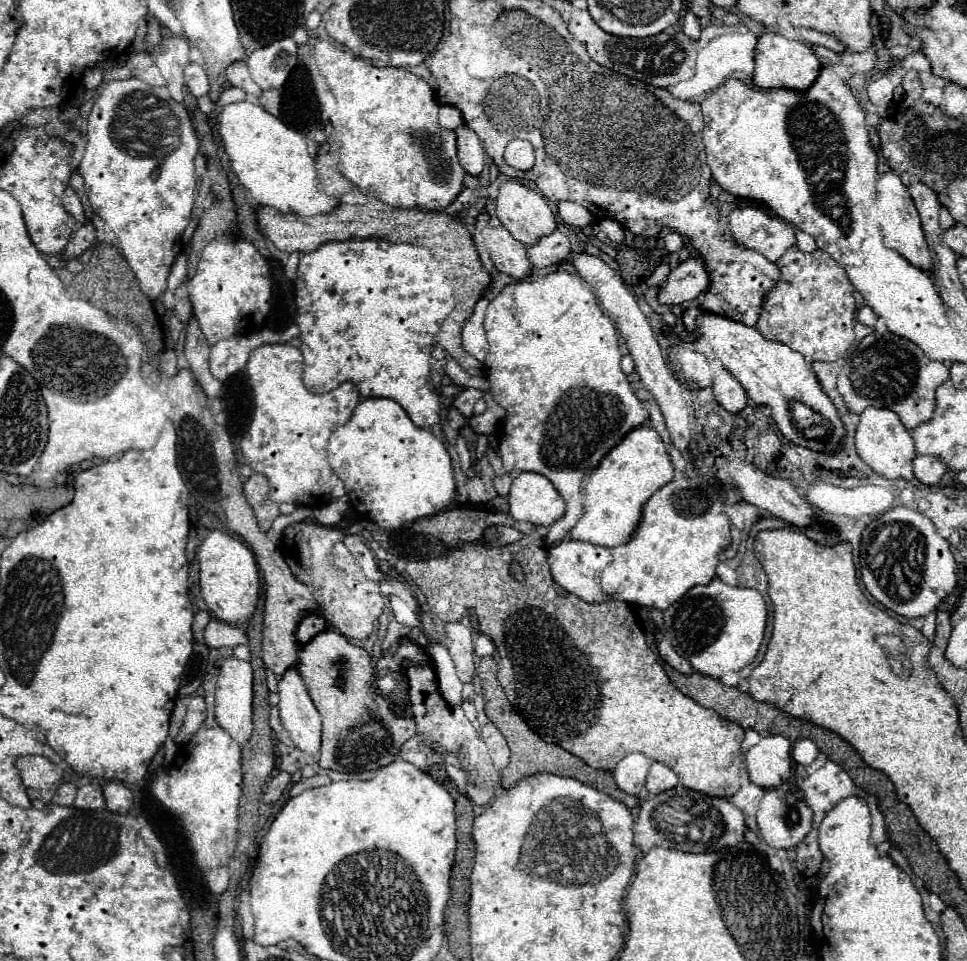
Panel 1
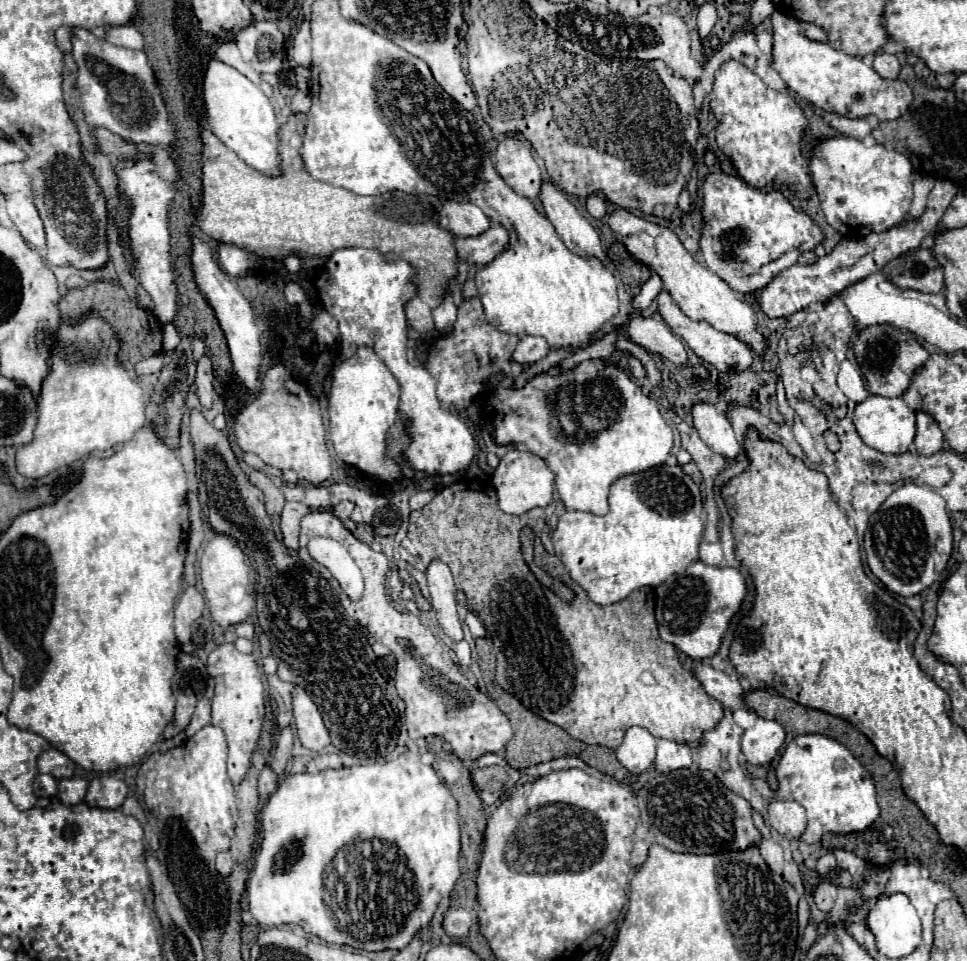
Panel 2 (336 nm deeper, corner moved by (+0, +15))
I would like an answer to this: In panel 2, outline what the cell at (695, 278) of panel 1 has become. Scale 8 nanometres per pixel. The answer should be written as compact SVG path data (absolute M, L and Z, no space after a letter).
M724 172L708 174L704 178L702 210L720 210L720 220L706 220L702 228L700 250L704 262L716 276L730 284L732 290L744 296L760 292L786 266L796 264L806 242L806 250L812 250L824 240L820 226L806 212L796 210L782 192L762 192Z

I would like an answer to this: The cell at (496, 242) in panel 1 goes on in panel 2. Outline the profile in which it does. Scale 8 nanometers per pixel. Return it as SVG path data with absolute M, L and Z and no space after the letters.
M446 200L438 212L438 222L454 236L478 236L490 228L490 218L472 202Z

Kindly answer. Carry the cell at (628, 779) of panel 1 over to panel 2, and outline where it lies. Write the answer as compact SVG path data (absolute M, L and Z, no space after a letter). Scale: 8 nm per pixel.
M632 726L626 730L622 744L616 748L616 758L618 762L634 772L640 774L646 768L652 766L656 754L656 738L640 726Z

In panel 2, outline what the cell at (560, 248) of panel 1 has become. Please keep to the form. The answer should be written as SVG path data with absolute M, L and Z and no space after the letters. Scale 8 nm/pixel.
M492 224L492 228L488 228L488 232L482 232L480 236L454 238L458 260L476 266L486 266L506 246L508 246L508 230L502 228L500 224Z

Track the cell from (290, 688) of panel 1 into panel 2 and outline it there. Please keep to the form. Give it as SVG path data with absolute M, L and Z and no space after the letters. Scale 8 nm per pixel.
M296 686L292 704L294 704L294 720L298 728L298 738L302 746L306 746L312 752L324 750L330 744L330 734L324 726L320 710L310 700L310 696L304 692L304 688Z

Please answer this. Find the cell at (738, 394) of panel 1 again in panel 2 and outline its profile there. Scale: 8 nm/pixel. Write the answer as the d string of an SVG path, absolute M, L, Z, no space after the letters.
M666 290L658 292L658 314L662 316L662 320L674 330L674 334L678 334L702 360L710 362L712 366L716 366L720 372L732 372L732 370L746 370L750 368L752 360L754 360L754 352L752 348L748 348L748 344L744 344L740 338L726 334L726 332L718 332L716 328L712 328L708 322L704 320L690 320L678 306L676 302L670 298L670 294Z

